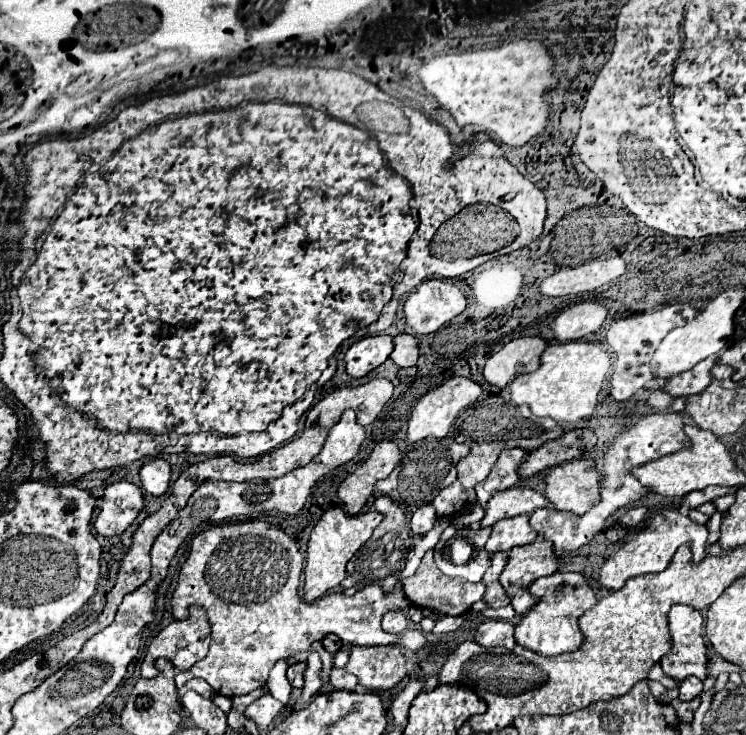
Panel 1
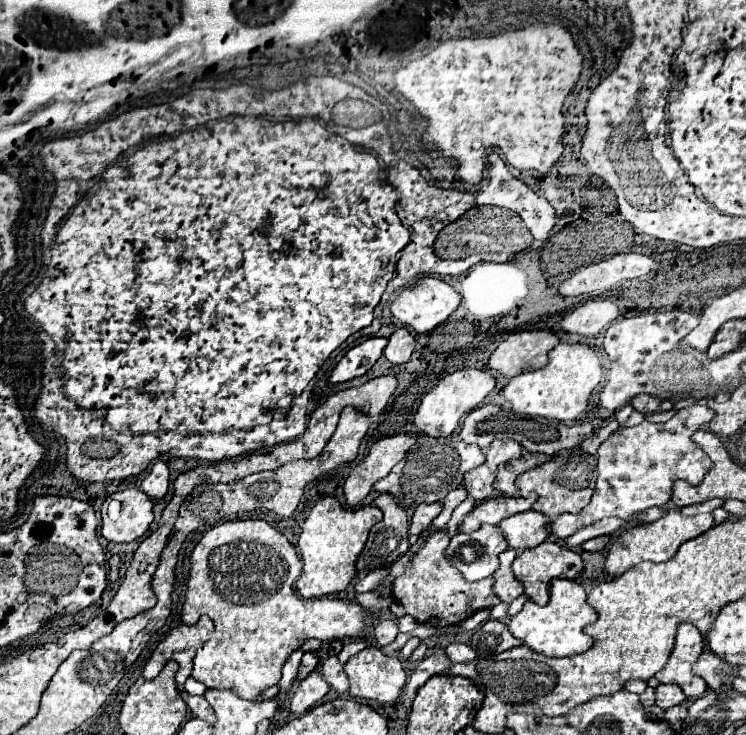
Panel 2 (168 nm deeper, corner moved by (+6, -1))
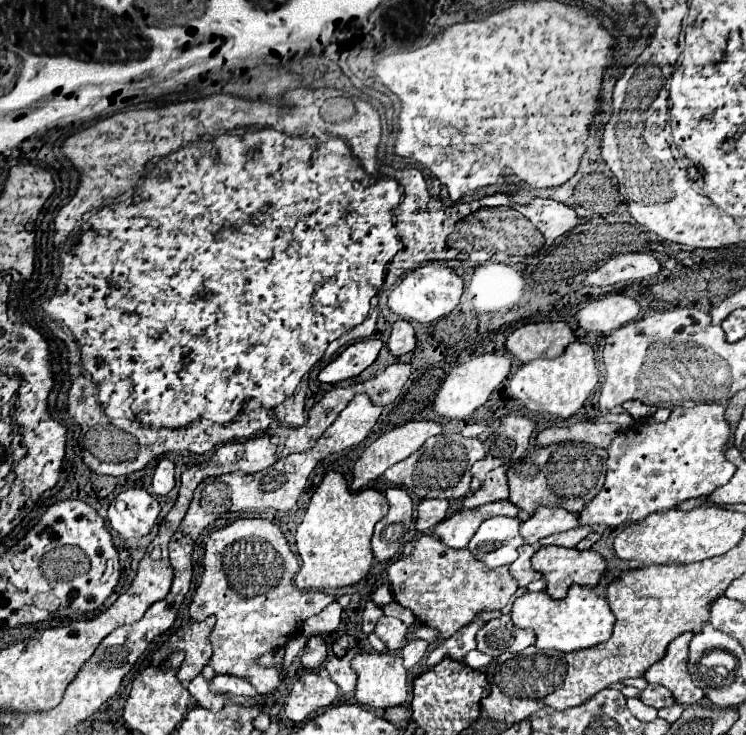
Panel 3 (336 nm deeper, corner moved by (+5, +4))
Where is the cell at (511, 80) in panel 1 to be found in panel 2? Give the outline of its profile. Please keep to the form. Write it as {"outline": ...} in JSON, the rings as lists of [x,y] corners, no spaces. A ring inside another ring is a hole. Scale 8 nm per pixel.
{"outline":[[[535,23],[535,25],[527,25],[525,29],[519,29],[519,31],[509,31],[509,33],[501,33],[501,35],[493,35],[493,37],[465,37],[465,39],[449,39],[449,41],[443,41],[439,47],[435,47],[431,53],[427,53],[425,57],[417,59],[417,61],[411,61],[409,65],[397,69],[395,73],[395,85],[397,85],[397,91],[413,103],[413,107],[419,111],[419,115],[423,119],[427,119],[427,127],[421,135],[421,145],[423,149],[433,157],[449,157],[449,159],[455,159],[455,169],[457,169],[457,177],[459,181],[463,183],[469,183],[469,185],[477,185],[481,183],[483,179],[483,169],[485,169],[485,163],[483,163],[483,157],[493,151],[493,149],[499,149],[507,163],[513,165],[515,169],[519,171],[539,171],[541,177],[549,175],[551,167],[555,167],[563,155],[563,133],[565,133],[565,117],[563,117],[563,103],[565,103],[565,97],[573,91],[579,75],[581,75],[581,65],[583,65],[583,55],[579,53],[579,47],[577,43],[573,41],[573,35],[559,23]]]}

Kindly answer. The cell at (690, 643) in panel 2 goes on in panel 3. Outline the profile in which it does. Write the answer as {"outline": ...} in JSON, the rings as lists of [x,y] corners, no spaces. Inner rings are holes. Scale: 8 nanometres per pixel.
{"outline":[[[686,632],[672,640],[664,658],[652,664],[652,668],[644,674],[650,684],[662,684],[670,688],[680,704],[696,704],[704,698],[704,690],[692,682],[688,672],[688,642],[692,638],[694,634]]]}

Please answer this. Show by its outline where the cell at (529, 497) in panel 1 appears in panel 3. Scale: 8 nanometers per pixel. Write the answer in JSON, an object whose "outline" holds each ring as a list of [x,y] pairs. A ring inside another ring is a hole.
{"outline":[[[496,500],[490,504],[482,504],[478,508],[460,510],[448,516],[446,520],[442,520],[442,524],[438,524],[438,528],[434,528],[434,534],[442,538],[450,548],[466,548],[468,540],[474,536],[474,532],[486,518],[518,516],[518,514],[520,514],[520,508],[514,506],[510,500]]]}

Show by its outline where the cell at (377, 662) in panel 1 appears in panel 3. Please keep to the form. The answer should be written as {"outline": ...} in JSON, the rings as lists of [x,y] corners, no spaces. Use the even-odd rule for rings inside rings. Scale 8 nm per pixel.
{"outline":[[[366,652],[366,654],[358,654],[352,660],[352,668],[358,674],[358,682],[356,682],[356,690],[354,696],[360,704],[370,706],[370,708],[390,708],[390,706],[398,706],[404,704],[408,698],[408,672],[402,664],[402,658],[398,654],[378,654],[378,652]]]}

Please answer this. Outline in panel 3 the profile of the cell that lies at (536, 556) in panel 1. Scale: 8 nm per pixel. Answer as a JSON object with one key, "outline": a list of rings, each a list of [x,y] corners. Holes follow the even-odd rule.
{"outline":[[[544,546],[538,548],[532,556],[532,566],[534,570],[538,570],[544,580],[546,580],[546,594],[552,600],[560,600],[566,596],[568,588],[572,584],[580,584],[580,586],[596,586],[600,576],[606,570],[604,558],[592,550],[576,550],[576,548],[560,548],[560,546]]]}

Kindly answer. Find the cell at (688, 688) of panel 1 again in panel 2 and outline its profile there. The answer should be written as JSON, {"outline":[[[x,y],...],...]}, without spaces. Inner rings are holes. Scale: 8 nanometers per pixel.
{"outline":[[[657,685],[655,687],[655,703],[661,707],[661,709],[669,709],[669,707],[675,707],[675,705],[681,705],[687,697],[683,695],[683,691],[679,689],[679,685]]]}

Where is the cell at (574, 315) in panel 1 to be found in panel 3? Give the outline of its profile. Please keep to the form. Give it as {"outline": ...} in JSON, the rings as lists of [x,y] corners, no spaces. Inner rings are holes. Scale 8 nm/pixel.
{"outline":[[[608,294],[604,298],[586,302],[576,314],[582,330],[598,334],[608,334],[636,318],[640,318],[640,304],[622,294]]]}

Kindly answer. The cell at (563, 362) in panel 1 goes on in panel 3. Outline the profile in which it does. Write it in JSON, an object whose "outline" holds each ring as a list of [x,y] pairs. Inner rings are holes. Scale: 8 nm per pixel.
{"outline":[[[576,340],[574,344],[568,344],[564,354],[554,360],[532,360],[528,364],[522,364],[518,368],[518,374],[510,378],[510,396],[514,400],[520,400],[532,412],[546,412],[566,420],[582,408],[586,398],[596,388],[598,380],[600,372],[592,346]]]}

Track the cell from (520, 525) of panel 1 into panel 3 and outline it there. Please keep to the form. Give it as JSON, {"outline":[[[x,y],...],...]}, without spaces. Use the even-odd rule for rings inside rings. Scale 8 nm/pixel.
{"outline":[[[538,508],[532,516],[522,520],[520,536],[526,544],[538,544],[542,538],[558,532],[566,532],[578,526],[578,514],[564,508]]]}

